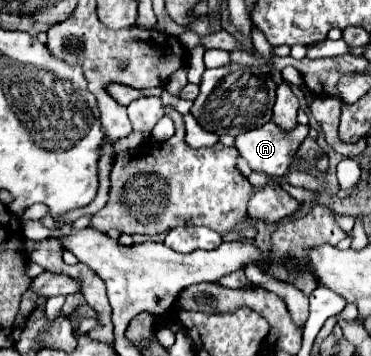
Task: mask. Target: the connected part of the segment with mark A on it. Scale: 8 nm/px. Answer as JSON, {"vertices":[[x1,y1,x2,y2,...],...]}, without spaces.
{"vertices":[[268,122,266,126,240,132,234,138,234,148,252,170,266,172,270,176,282,176,288,172,288,156,300,148,306,136,306,124,298,124,292,132,282,132,274,122]]}

